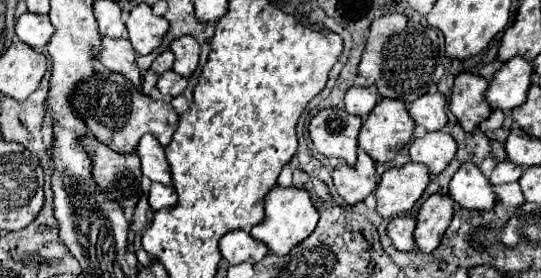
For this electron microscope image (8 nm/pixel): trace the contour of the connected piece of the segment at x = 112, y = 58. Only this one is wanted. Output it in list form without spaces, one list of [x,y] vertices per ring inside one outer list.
[[[101,38],[101,50],[95,54],[97,62],[101,62],[105,68],[113,72],[121,72],[127,76],[133,84],[141,82],[139,70],[135,66],[135,52],[127,38]]]

